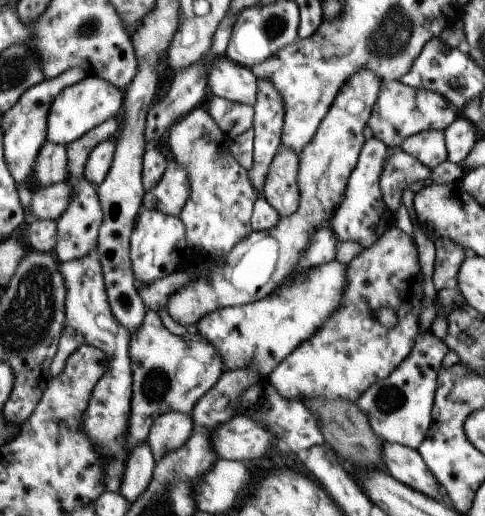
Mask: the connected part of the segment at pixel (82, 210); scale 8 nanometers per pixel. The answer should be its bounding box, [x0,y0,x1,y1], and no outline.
[52,115,120,262]

